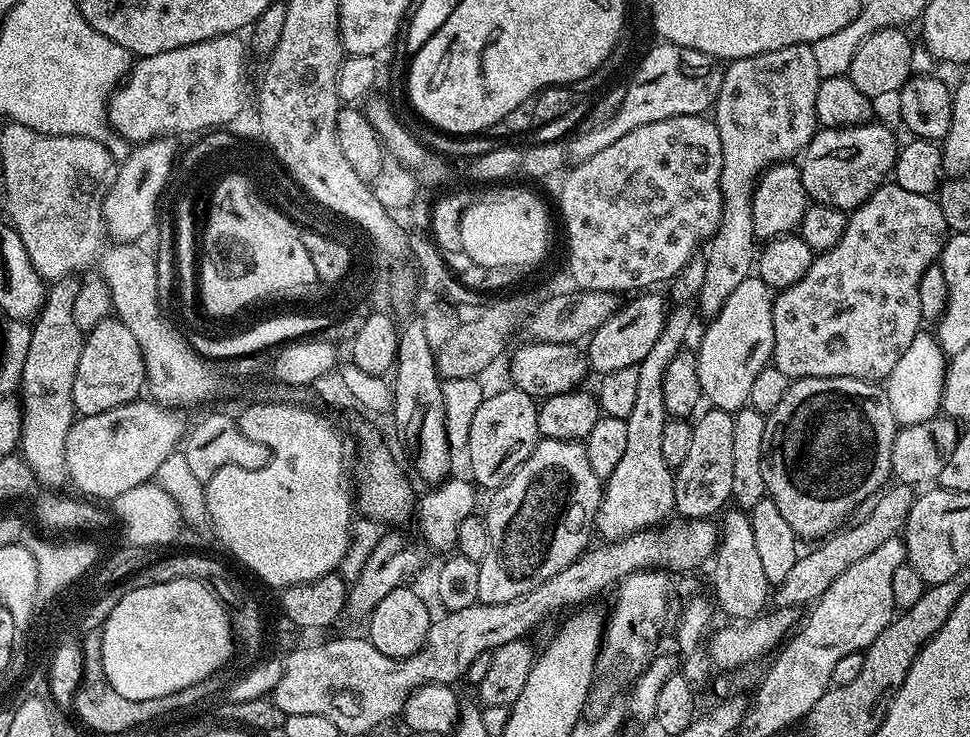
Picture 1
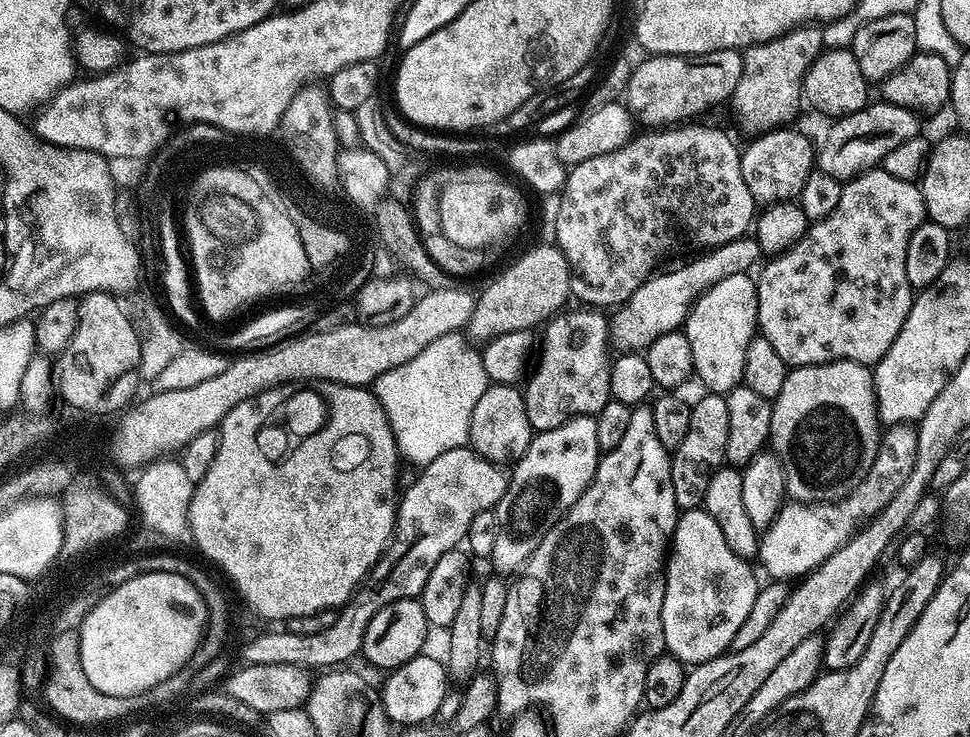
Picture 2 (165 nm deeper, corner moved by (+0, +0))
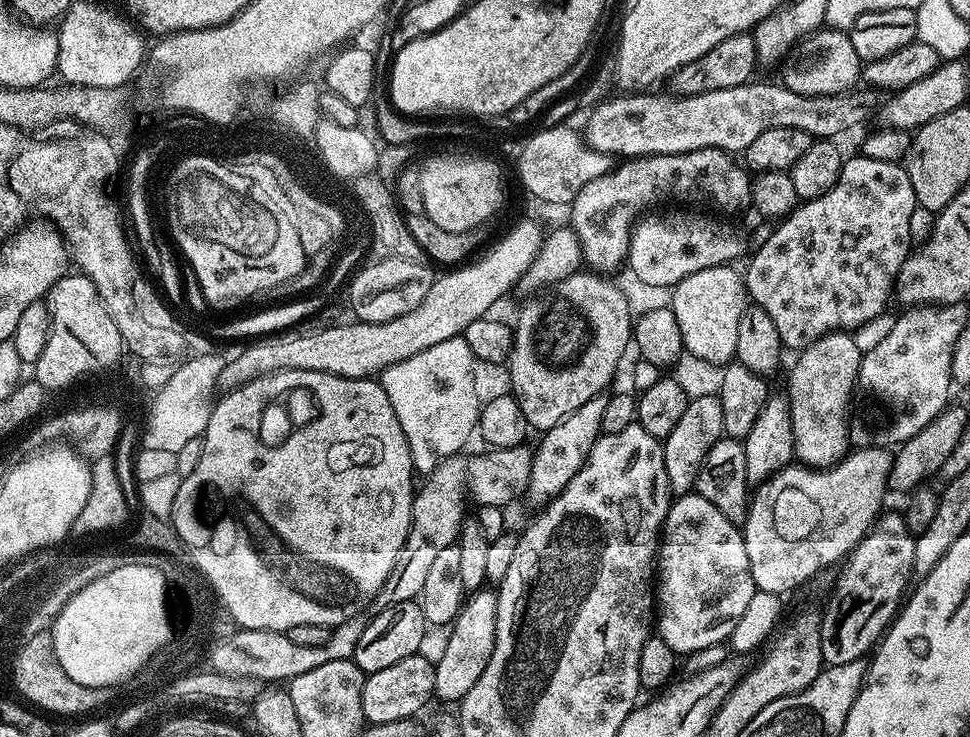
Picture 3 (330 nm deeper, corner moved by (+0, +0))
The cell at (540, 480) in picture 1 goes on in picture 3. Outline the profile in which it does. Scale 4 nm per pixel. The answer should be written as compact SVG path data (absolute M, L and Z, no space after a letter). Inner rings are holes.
M600 392L590 398L590 402L582 402L582 406L574 410L574 414L570 414L541 435L544 437L540 440L540 446L535 447L532 456L532 474L526 493L527 499L532 499L536 506L547 504L559 494L570 482L570 478L574 478L581 465L586 463L594 442L602 434L602 413L606 411L609 402L609 393Z

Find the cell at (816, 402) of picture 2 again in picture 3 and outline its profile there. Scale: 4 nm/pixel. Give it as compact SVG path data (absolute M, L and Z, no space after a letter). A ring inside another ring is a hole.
M839 330L827 332L818 342L803 349L799 353L800 361L792 368L788 376L786 394L791 406L792 421L794 422L795 459L799 463L812 468L828 468L844 459L850 451L848 439L848 422L850 419L850 397L856 386L856 375L860 369L862 348L856 345L851 331Z

